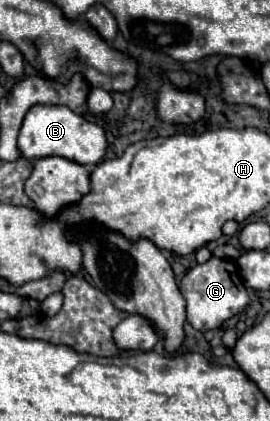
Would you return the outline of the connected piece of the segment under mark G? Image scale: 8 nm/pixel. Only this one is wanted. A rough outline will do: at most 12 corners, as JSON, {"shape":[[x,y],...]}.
{"shape":[[209,258],[183,276],[187,322],[219,328],[249,302],[239,266]]}

